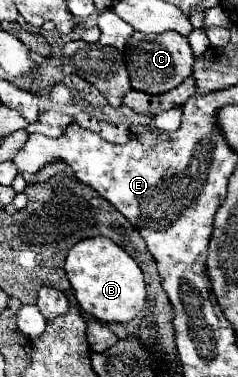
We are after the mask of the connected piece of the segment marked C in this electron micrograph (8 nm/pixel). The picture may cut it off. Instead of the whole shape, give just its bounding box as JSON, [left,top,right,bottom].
[124,31,194,93]

